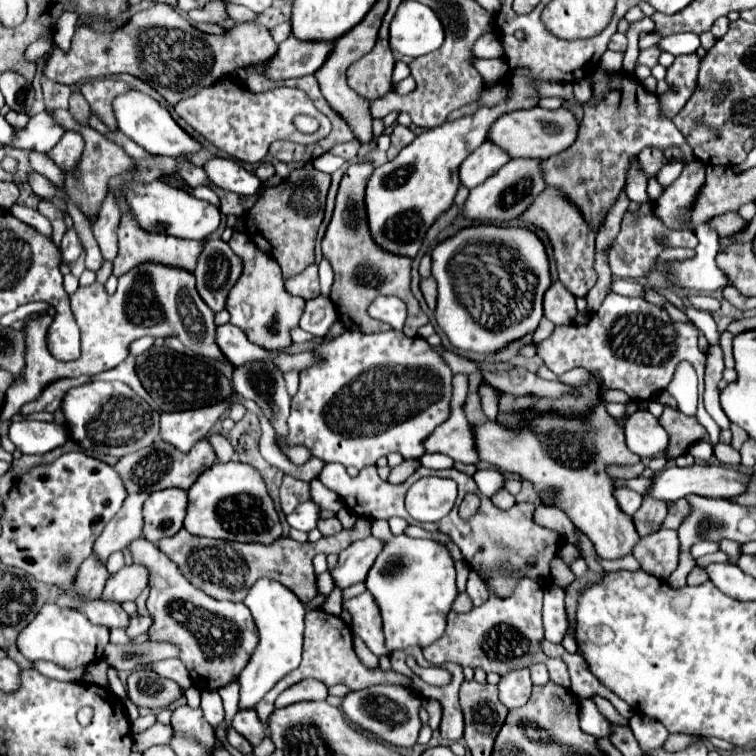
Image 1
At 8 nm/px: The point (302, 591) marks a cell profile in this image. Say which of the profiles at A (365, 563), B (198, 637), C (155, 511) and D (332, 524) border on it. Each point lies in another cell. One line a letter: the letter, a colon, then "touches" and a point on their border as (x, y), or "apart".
A: touches (353, 542)
B: touches (192, 583)
C: touches (168, 537)
D: touches (333, 534)

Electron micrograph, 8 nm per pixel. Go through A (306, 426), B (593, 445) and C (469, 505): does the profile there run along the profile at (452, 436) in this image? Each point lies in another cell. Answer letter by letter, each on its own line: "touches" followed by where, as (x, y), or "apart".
A: touches (446, 419)
B: touches (469, 427)
C: apart

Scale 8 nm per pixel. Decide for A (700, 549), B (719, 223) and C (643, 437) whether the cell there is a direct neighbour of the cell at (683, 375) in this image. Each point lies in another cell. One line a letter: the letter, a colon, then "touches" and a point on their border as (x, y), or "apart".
A: apart
B: apart
C: apart

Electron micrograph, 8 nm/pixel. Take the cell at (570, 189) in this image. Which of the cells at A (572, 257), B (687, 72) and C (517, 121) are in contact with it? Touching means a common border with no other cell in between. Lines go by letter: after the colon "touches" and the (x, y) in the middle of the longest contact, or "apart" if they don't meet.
A: touches (574, 206)
B: touches (658, 110)
C: touches (566, 147)

